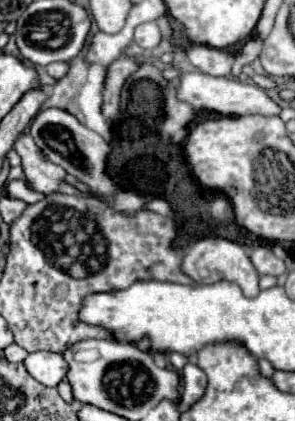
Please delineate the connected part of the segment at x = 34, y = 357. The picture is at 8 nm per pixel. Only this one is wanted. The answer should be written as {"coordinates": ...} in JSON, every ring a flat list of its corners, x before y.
{"coordinates":[[32,352,26,356,24,366,32,378,48,386,58,386,58,382,64,378,64,372,68,370,64,358,54,352]]}

